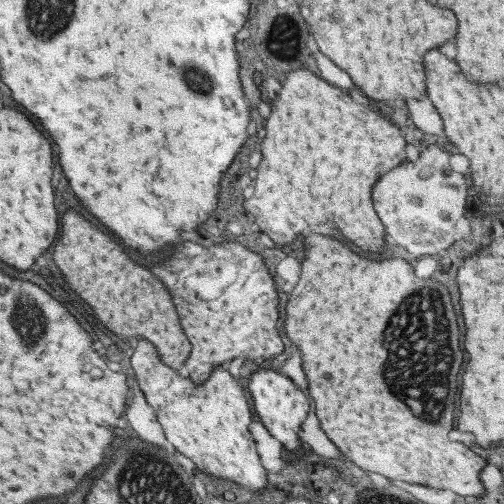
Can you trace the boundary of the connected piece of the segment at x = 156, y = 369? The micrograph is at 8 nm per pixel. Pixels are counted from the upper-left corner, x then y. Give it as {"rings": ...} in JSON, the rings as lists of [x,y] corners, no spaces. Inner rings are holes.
{"rings":[[[143,338],[129,354],[137,380],[135,386],[144,393],[157,414],[162,432],[180,454],[214,478],[232,480],[248,490],[260,491],[267,487],[267,470],[262,466],[255,438],[249,431],[253,422],[250,406],[242,385],[230,375],[227,365],[226,368],[218,366],[204,384],[194,384],[188,377],[180,377],[178,372],[162,364],[156,348]]]}

